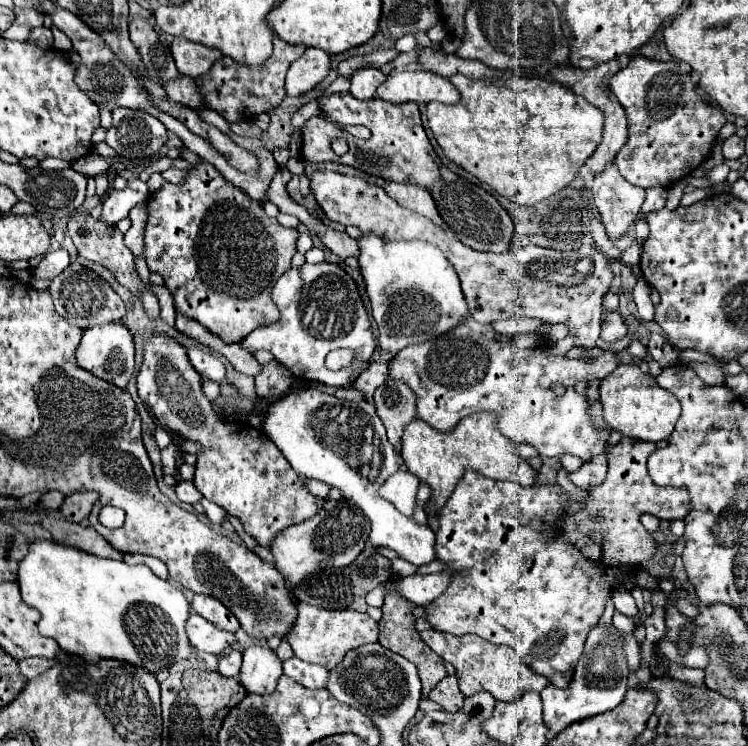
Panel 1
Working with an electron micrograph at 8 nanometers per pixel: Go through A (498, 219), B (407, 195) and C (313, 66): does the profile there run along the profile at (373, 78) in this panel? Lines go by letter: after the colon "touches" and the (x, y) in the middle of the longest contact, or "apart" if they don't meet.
A: touches (359, 99)
B: apart
C: apart

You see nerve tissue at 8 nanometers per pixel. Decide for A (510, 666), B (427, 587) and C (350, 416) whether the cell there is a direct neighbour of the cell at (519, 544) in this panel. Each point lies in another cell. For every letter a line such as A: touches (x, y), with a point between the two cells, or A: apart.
A: touches (496, 644)
B: touches (442, 591)
C: touches (434, 545)

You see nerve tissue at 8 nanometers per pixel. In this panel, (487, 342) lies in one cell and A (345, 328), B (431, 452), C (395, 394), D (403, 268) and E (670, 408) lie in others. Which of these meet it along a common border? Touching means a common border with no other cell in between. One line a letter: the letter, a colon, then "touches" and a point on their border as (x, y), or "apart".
A: apart
B: touches (466, 416)
C: touches (411, 389)
D: touches (431, 338)
E: touches (611, 372)

